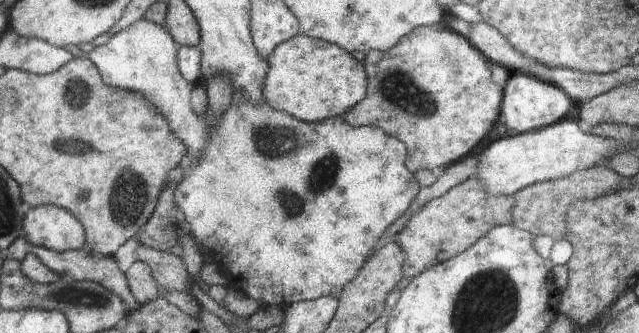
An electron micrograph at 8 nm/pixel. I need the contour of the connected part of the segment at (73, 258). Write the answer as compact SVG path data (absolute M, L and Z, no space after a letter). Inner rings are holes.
M28 245L28 250L34 253L51 271L54 271L61 277L67 276L78 282L85 283L87 281L97 282L99 285L105 286L111 293L122 299L128 311L135 311L143 306L137 303L128 286L126 275L117 267L113 256L104 256L101 259L96 259L90 254L90 250L87 248L68 252L56 252L43 246Z

